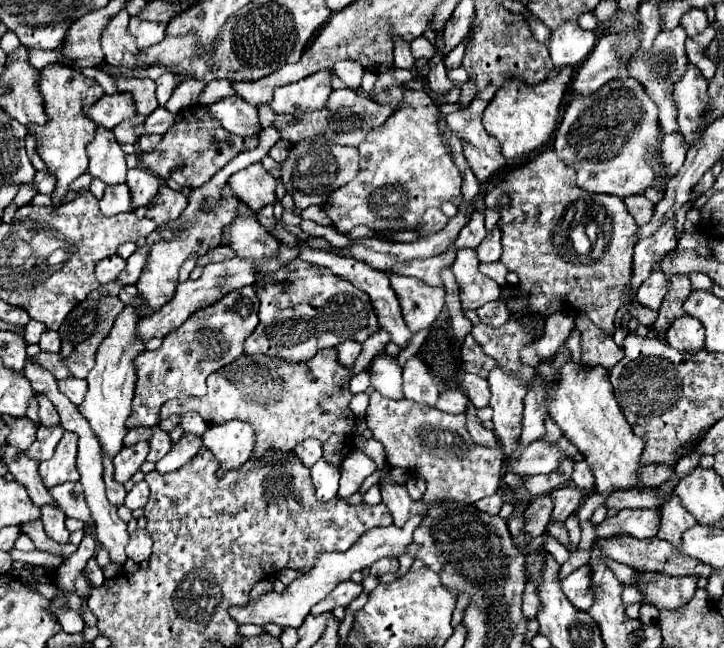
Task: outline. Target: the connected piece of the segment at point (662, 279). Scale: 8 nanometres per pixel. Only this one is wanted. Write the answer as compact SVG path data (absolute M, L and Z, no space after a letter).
M656 266L652 270L650 278L642 282L642 286L640 286L638 294L636 294L636 300L640 304L652 308L652 310L658 310L666 292L668 292L668 276L660 270L660 266Z

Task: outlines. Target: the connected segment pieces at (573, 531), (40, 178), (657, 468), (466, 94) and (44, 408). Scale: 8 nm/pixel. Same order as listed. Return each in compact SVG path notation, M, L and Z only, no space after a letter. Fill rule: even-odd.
M572 514L572 518L566 520L566 530L568 530L568 536L570 536L566 548L568 548L570 552L576 552L578 542L580 542L580 526L578 526L578 518L576 518L576 514Z
M36 172L36 176L34 176L34 180L30 182L40 194L52 194L52 190L54 190L54 186L56 186L56 178L52 176L52 174L48 174L48 172Z
M650 464L650 466L644 466L640 470L640 480L646 484L646 486L658 486L662 480L668 480L670 476L674 474L674 468L670 466L664 466L664 464Z
M468 78L466 82L462 82L458 86L458 90L460 90L460 98L458 98L456 106L458 106L458 110L464 110L472 102L472 98L476 96L476 82L472 78Z
M36 394L36 400L38 400L38 404L40 404L40 412L38 412L38 414L40 414L40 420L42 420L44 426L60 422L60 418L58 418L58 414L56 414L56 408L54 408L54 404L46 398L46 394Z

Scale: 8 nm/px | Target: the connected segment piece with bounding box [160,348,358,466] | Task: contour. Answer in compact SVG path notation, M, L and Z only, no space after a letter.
M320 350L314 358L298 364L288 364L280 358L258 356L258 370L242 370L238 364L226 366L208 376L208 392L202 398L176 398L168 400L160 410L160 420L170 414L184 416L198 412L208 424L224 424L228 420L246 420L256 426L258 436L254 458L262 458L268 448L292 450L306 438L318 438L324 448L324 458L340 466L354 446L354 426L358 418L348 408L352 398L348 390L350 368L336 362L336 350Z

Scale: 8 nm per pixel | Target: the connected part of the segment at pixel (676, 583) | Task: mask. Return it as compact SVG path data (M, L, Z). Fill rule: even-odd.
M640 574L638 588L644 592L644 602L654 604L658 610L678 610L696 592L698 578L694 576L664 576Z

